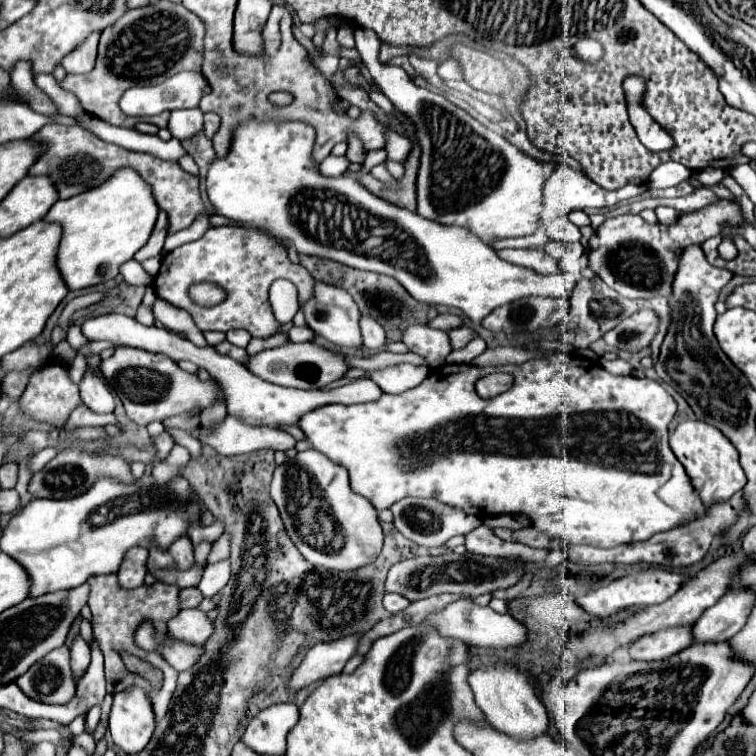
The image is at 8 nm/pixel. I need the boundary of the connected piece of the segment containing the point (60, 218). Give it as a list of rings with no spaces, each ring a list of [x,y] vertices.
[[[130,168],[116,170],[110,180],[86,194],[58,200],[46,214],[46,222],[58,222],[64,228],[58,248],[58,270],[70,290],[80,290],[108,282],[118,268],[132,260],[148,242],[158,218],[158,206],[148,182]]]

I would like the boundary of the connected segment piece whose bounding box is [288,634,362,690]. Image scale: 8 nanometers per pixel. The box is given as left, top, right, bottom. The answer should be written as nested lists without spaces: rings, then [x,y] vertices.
[[[350,634],[350,638],[338,638],[334,642],[320,642],[308,650],[304,662],[294,670],[288,688],[300,690],[316,680],[340,674],[346,662],[356,654],[362,634]]]

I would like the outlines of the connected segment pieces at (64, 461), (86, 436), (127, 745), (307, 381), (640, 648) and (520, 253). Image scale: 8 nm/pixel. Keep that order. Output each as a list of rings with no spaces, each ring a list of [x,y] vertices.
[[[66,448],[58,452],[56,458],[52,458],[42,470],[34,472],[28,484],[28,492],[36,498],[72,498],[78,494],[84,494],[98,478],[112,476],[122,482],[134,482],[134,476],[130,472],[130,464],[122,456],[110,456],[110,454],[88,454],[80,448]]]
[[[48,364],[44,370],[36,372],[30,382],[28,382],[28,388],[24,390],[24,394],[20,396],[20,406],[22,406],[22,412],[34,416],[36,420],[42,420],[42,422],[50,422],[50,424],[56,424],[58,432],[60,432],[60,438],[82,438],[82,440],[96,440],[96,438],[104,438],[106,432],[102,426],[98,428],[74,428],[70,432],[64,432],[64,422],[68,420],[70,412],[82,404],[80,400],[80,394],[78,394],[78,386],[72,384],[72,380],[68,378],[68,368],[62,366],[62,364]]]
[[[130,688],[114,694],[110,734],[116,746],[120,746],[126,754],[138,754],[150,742],[154,728],[154,708],[142,688]]]
[[[284,342],[282,346],[276,346],[272,350],[262,350],[262,352],[248,358],[246,368],[252,374],[264,378],[266,382],[290,386],[290,388],[302,388],[302,390],[324,388],[326,384],[342,378],[350,370],[338,352],[328,350],[316,342],[304,342],[304,344]]]
[[[686,624],[638,638],[630,644],[630,656],[634,660],[662,660],[678,654],[678,650],[684,650],[690,644],[694,644],[692,624]]]
[[[500,250],[498,256],[510,264],[530,268],[538,274],[556,274],[558,262],[552,256],[546,256],[538,250]]]

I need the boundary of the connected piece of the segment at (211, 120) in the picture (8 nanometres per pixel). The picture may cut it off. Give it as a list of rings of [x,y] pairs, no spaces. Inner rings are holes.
[[[206,112],[204,114],[204,132],[208,138],[212,138],[220,128],[220,116],[216,112]]]

